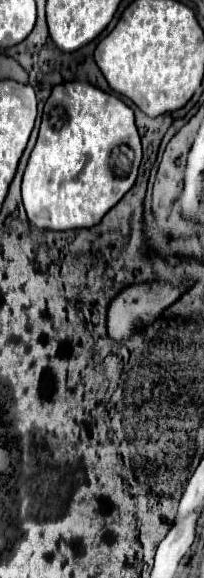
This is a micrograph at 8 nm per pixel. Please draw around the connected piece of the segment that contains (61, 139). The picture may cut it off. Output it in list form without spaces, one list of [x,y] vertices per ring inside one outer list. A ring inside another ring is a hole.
[[[65,82],[53,88],[43,108],[43,120],[37,144],[23,174],[23,206],[35,228],[75,230],[91,228],[131,190],[141,164],[141,140],[137,134],[133,110],[117,96],[107,94],[89,82]]]

